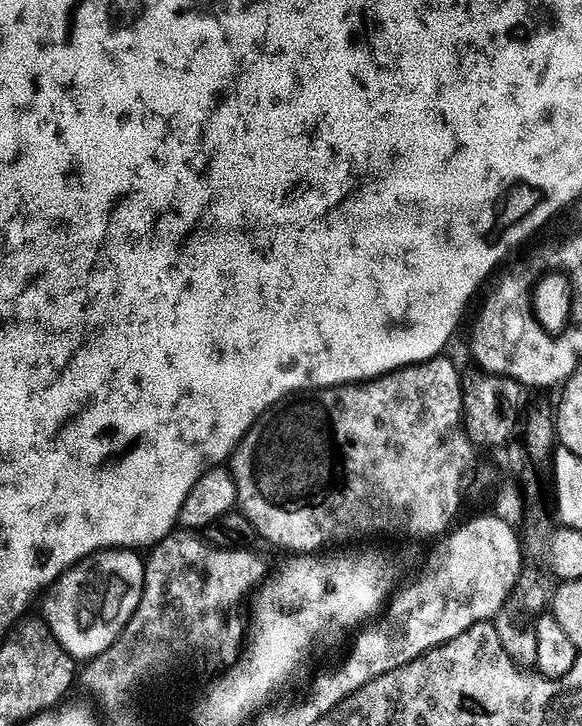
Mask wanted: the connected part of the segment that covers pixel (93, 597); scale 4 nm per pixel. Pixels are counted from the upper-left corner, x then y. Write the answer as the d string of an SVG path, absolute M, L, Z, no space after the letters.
M109 548L78 561L47 589L42 618L77 661L87 662L100 656L122 635L142 602L144 565L139 551Z

